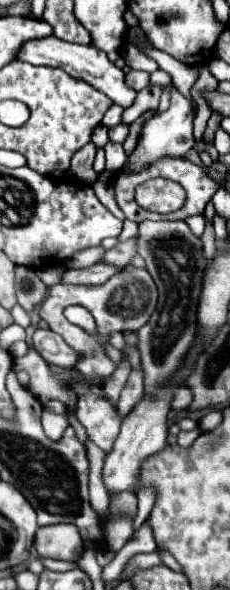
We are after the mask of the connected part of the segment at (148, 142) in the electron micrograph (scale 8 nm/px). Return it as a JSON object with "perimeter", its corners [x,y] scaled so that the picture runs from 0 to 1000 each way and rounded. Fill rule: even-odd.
{"perimeter":[[[770,147],[743,151],[735,171],[743,171],[743,181],[717,192],[665,198],[657,205],[639,205],[622,212],[604,242],[596,242],[578,263],[543,276],[552,286],[596,290],[613,283],[639,283],[639,280],[674,276],[683,269],[700,269],[717,263],[735,263],[735,266],[796,266],[848,246],[848,239],[839,239],[839,202],[848,202],[839,171],[822,164],[804,164]]]}

